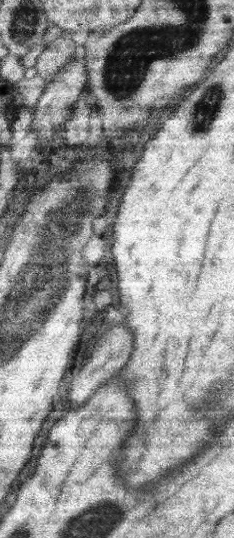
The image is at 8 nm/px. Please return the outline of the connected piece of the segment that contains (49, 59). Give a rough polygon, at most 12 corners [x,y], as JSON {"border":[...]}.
{"border":[[68,34],[39,56],[37,73],[55,80],[76,59]]}

